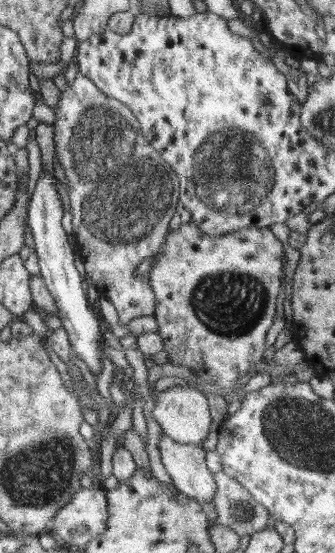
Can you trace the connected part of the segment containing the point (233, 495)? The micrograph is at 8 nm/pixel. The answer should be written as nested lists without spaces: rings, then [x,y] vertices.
[[[223,470],[213,475],[217,484],[213,498],[218,513],[216,522],[230,527],[240,537],[267,526],[270,514],[249,490]]]

